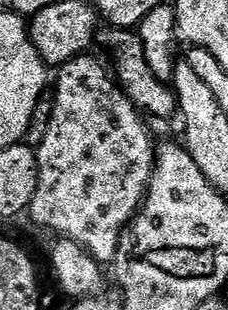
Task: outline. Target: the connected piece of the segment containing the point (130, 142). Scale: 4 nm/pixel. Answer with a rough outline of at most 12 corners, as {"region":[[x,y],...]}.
{"region":[[108,66],[57,71],[28,218],[113,263],[155,143]]}

